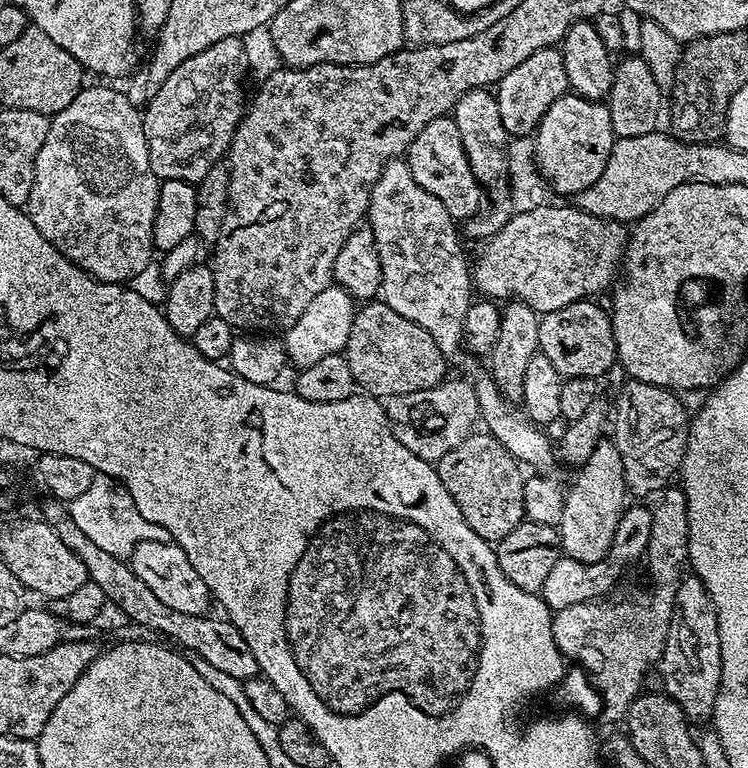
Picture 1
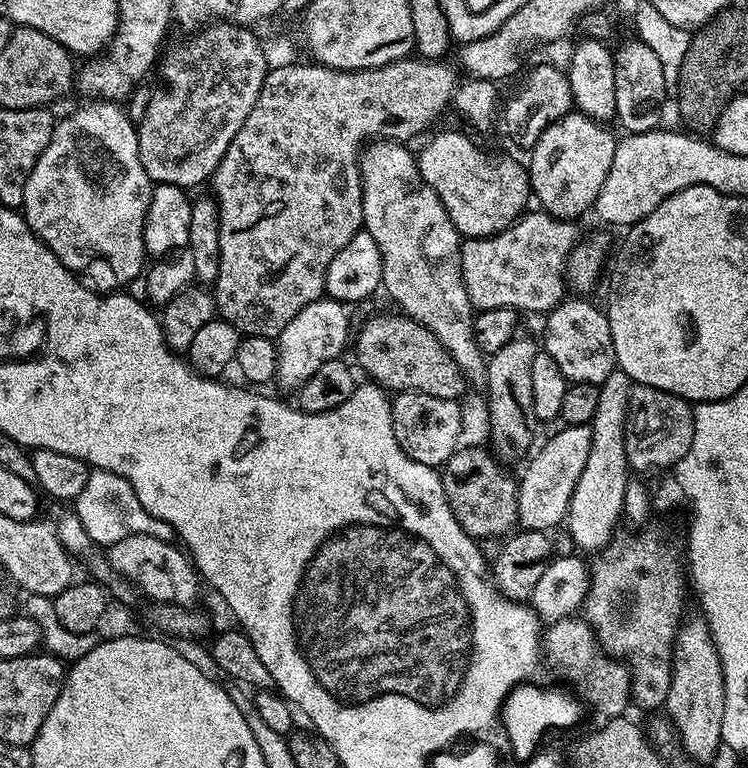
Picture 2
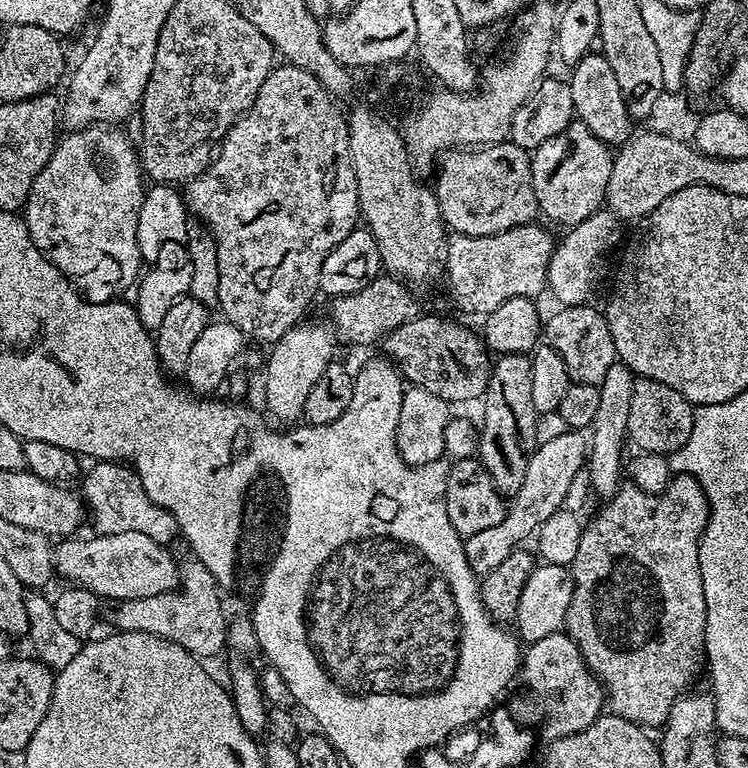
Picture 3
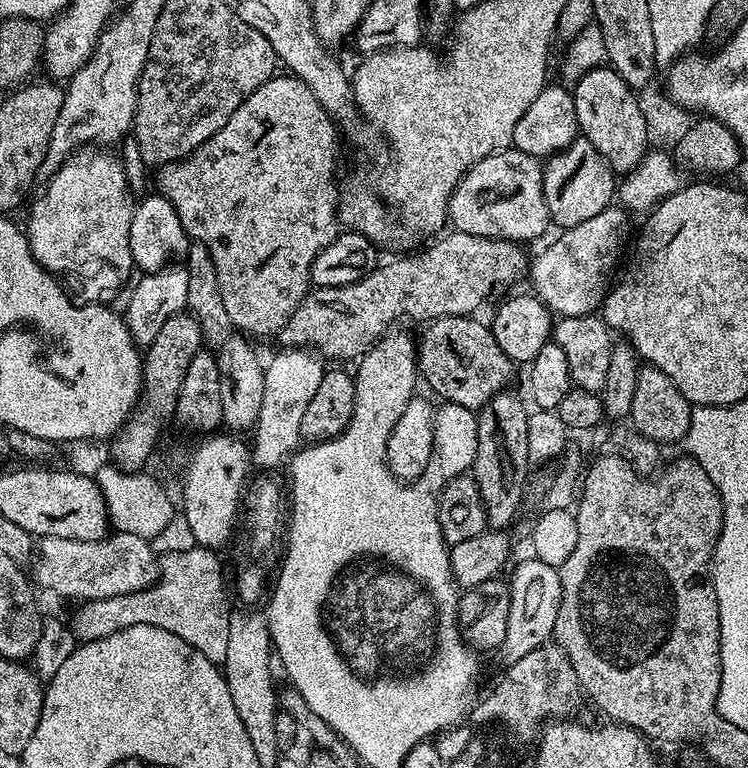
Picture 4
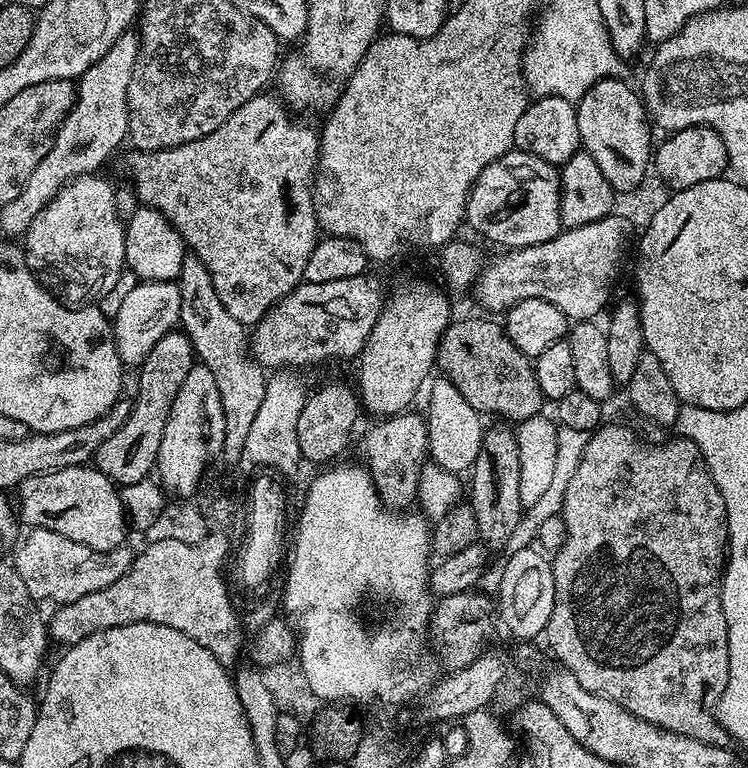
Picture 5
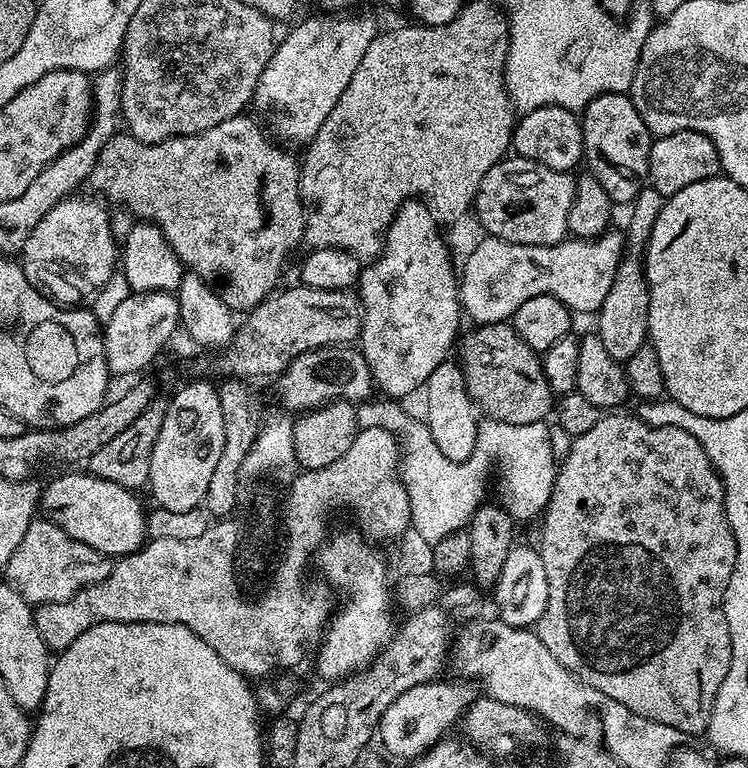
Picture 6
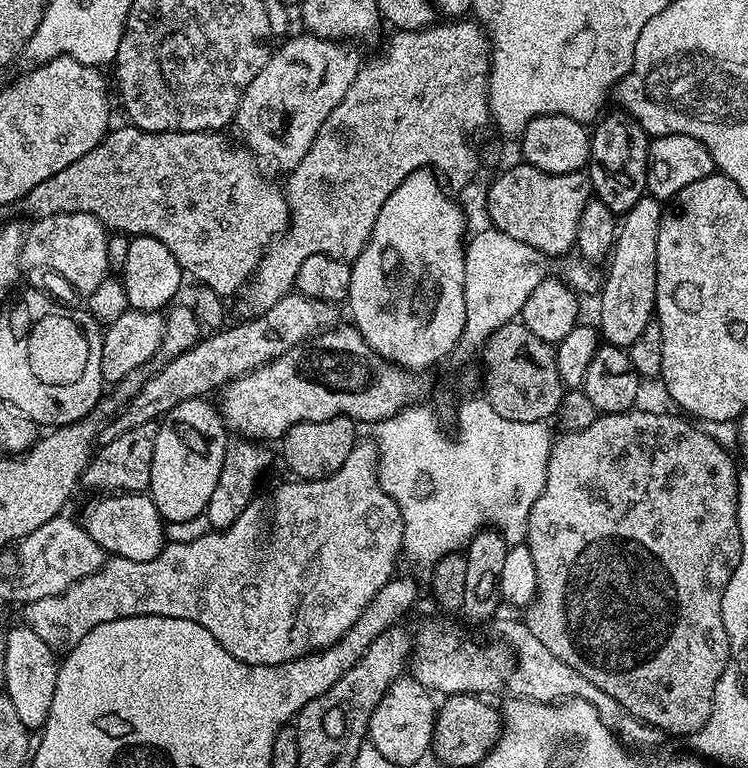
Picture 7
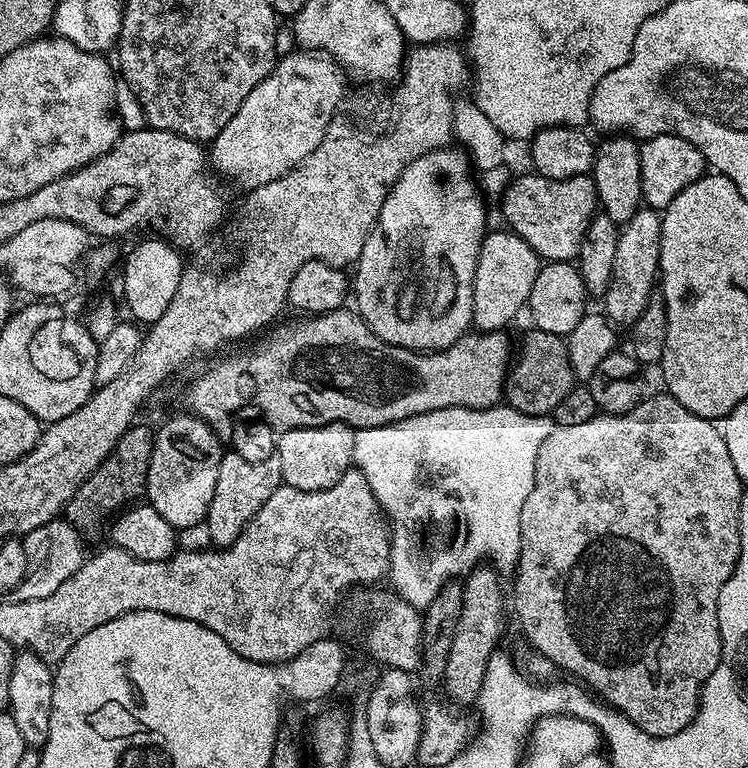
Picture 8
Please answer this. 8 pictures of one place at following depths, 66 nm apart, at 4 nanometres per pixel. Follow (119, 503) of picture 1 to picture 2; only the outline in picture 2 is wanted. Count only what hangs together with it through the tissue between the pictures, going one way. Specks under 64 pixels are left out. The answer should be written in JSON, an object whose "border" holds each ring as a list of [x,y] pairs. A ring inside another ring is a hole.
{"border":[[[91,469],[86,485],[74,501],[74,511],[95,545],[104,548],[132,536],[150,536],[168,543],[176,536],[169,523],[145,510],[138,501],[132,484],[112,471]]]}

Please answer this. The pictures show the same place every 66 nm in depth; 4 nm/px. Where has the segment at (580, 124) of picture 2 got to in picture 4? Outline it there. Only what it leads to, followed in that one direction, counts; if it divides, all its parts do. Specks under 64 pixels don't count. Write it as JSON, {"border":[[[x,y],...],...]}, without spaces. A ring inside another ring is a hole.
{"border":[[[577,138],[570,146],[547,157],[543,170],[548,218],[555,227],[557,224],[557,229],[579,226],[614,204],[618,192],[617,173],[588,140]]]}

